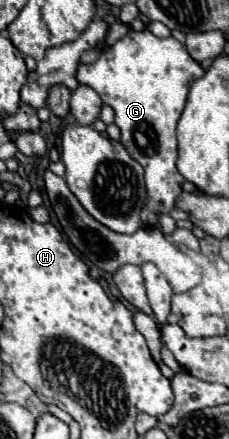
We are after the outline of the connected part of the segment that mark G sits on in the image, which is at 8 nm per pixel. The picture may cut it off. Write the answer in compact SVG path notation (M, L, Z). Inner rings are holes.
M147 29L129 31L113 47L105 47L95 63L77 67L77 81L93 87L103 103L115 109L115 123L121 129L121 143L145 169L147 205L141 211L141 221L145 227L157 227L159 215L169 213L181 193L183 177L175 167L175 127L187 103L191 83L203 75L205 69L191 59L183 43L175 37L155 37Z

